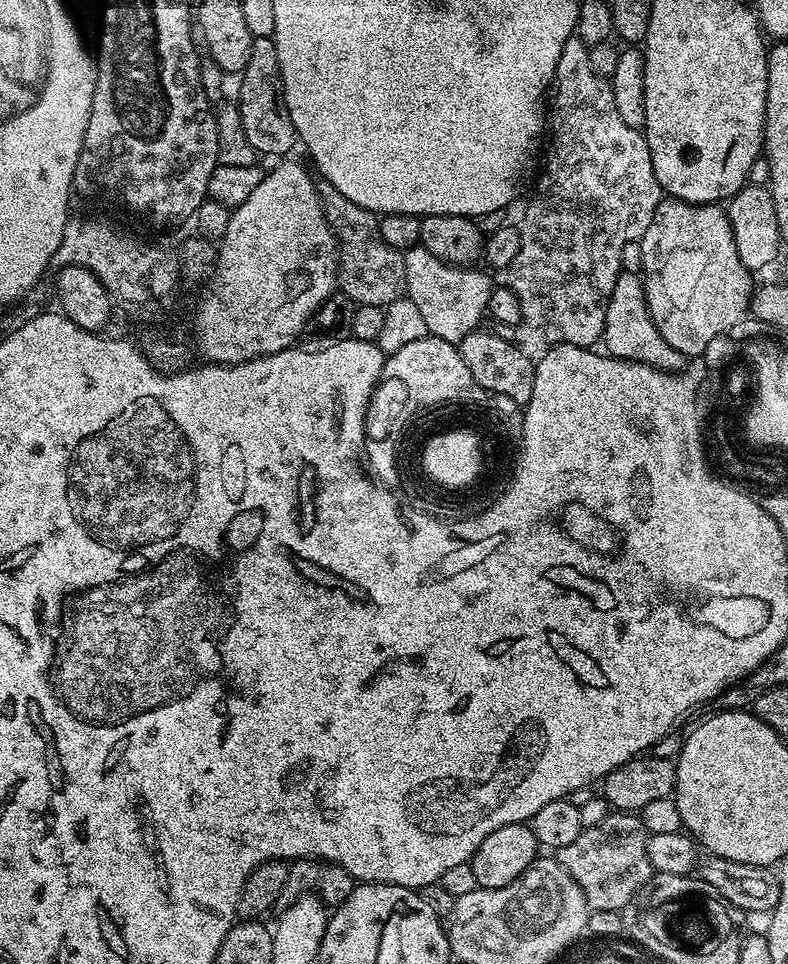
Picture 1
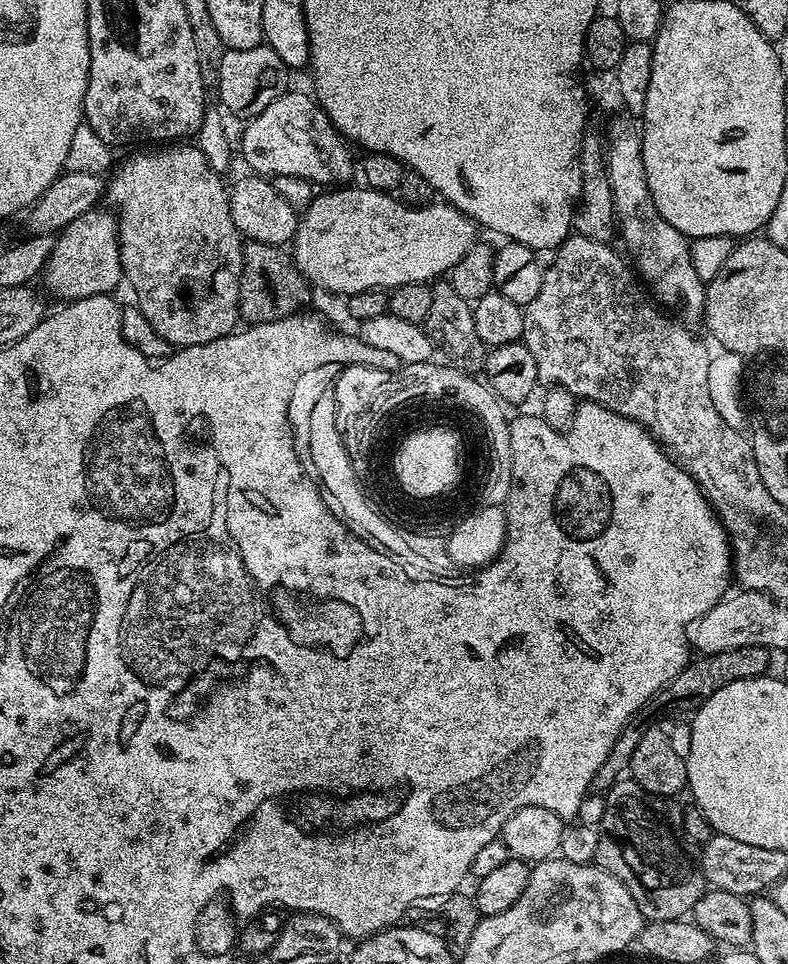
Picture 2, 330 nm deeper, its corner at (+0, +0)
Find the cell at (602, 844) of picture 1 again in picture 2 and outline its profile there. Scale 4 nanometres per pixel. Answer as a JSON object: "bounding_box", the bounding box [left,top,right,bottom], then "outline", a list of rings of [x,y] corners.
{"bounding_box":[598,778,706,921],"outline":[[[621,778],[606,793],[604,817],[598,828],[600,831],[598,856],[603,867],[614,873],[626,886],[626,890],[630,890],[645,921],[678,920],[691,913],[694,902],[698,902],[698,898],[702,898],[706,891],[706,881],[697,853],[695,851],[692,853],[693,849],[686,843],[681,805],[678,806],[671,799],[642,790],[642,786],[638,786],[631,778]]]}

